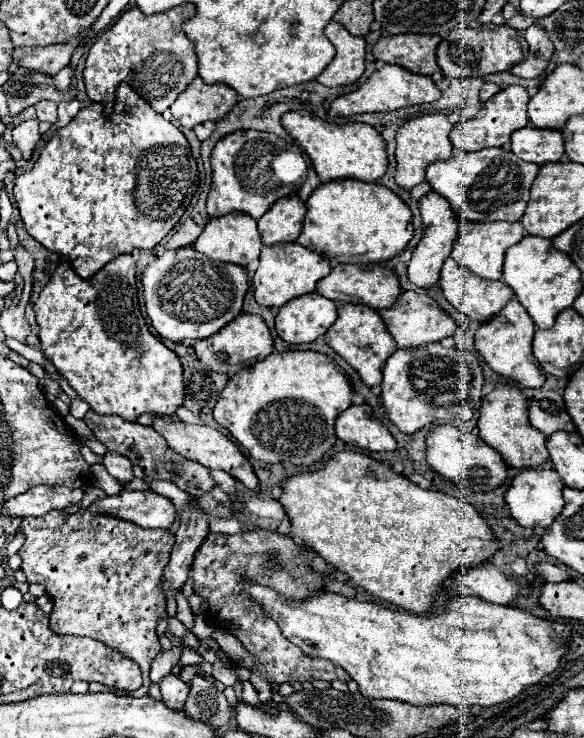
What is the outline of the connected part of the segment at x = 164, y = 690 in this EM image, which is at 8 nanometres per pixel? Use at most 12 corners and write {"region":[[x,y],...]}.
{"region":[[175,674],[161,680],[161,700],[183,708],[189,686]]}

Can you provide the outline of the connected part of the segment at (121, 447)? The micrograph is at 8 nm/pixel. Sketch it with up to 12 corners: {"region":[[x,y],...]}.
{"region":[[101,416],[85,424],[109,452],[187,494],[215,486],[211,472],[171,450],[151,426]]}

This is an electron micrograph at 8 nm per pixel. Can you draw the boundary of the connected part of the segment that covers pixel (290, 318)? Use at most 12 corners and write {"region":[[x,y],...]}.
{"region":[[319,292],[297,296],[275,316],[287,344],[307,344],[337,320]]}

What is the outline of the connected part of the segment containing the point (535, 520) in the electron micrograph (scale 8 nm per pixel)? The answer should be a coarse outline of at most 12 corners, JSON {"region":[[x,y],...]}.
{"region":[[553,468],[521,470],[505,502],[529,528],[547,528],[563,510]]}

